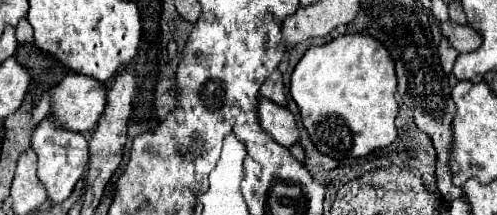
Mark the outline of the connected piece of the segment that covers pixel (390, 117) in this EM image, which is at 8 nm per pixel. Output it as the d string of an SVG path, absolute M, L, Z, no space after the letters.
M340 35L338 39L332 39L326 45L310 47L304 57L298 61L298 65L292 71L290 77L290 95L296 101L302 123L316 145L316 149L336 161L342 161L346 157L366 157L374 149L388 147L396 139L396 71L394 61L386 47L380 41L374 41L374 37L368 35Z

